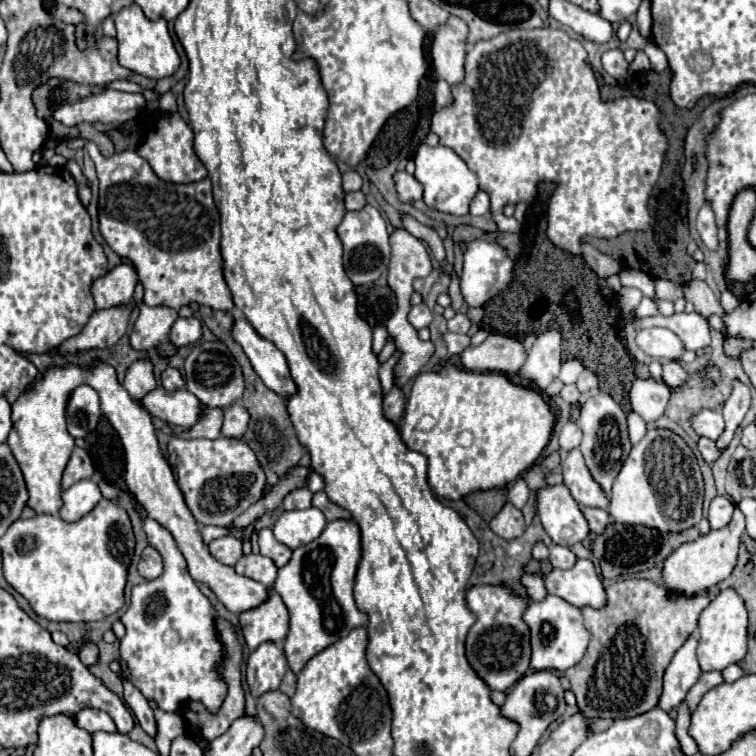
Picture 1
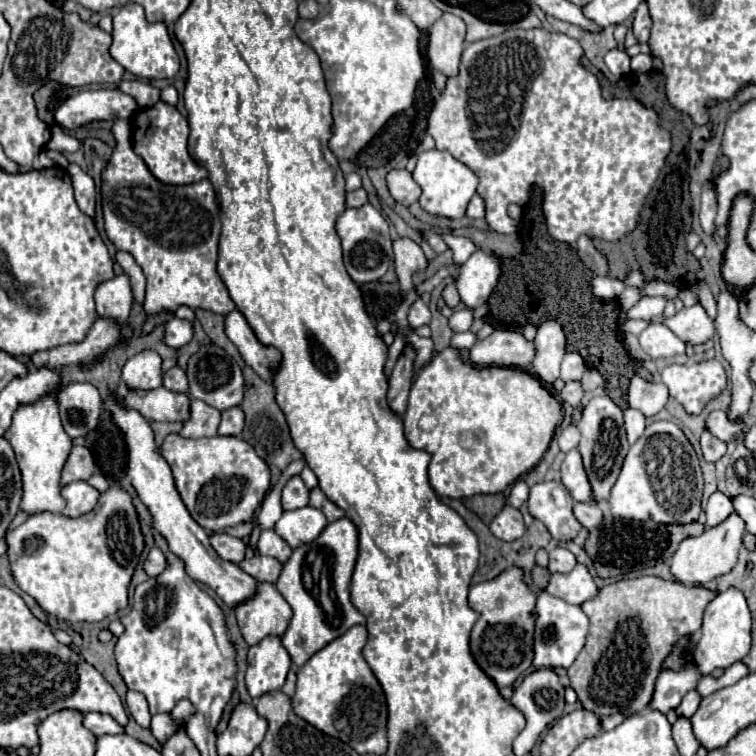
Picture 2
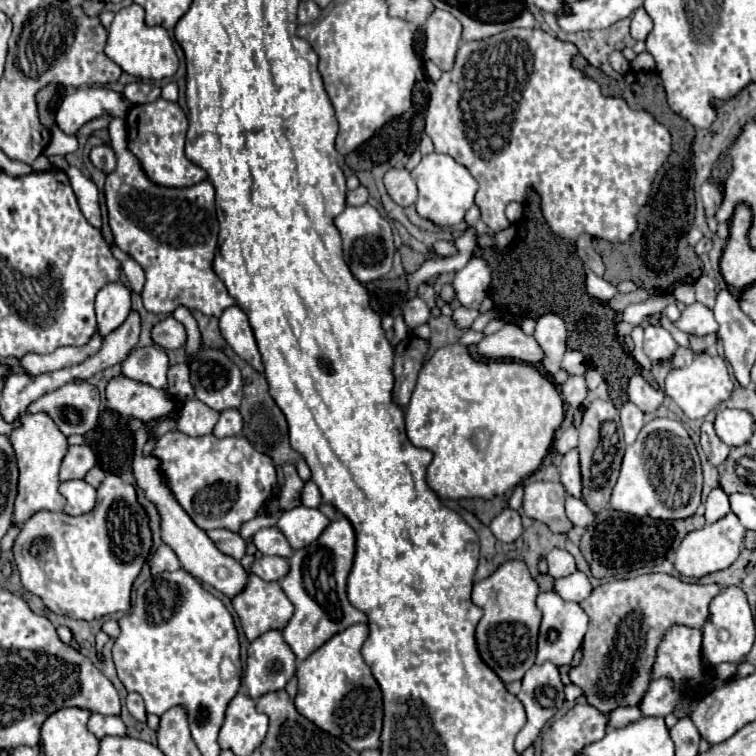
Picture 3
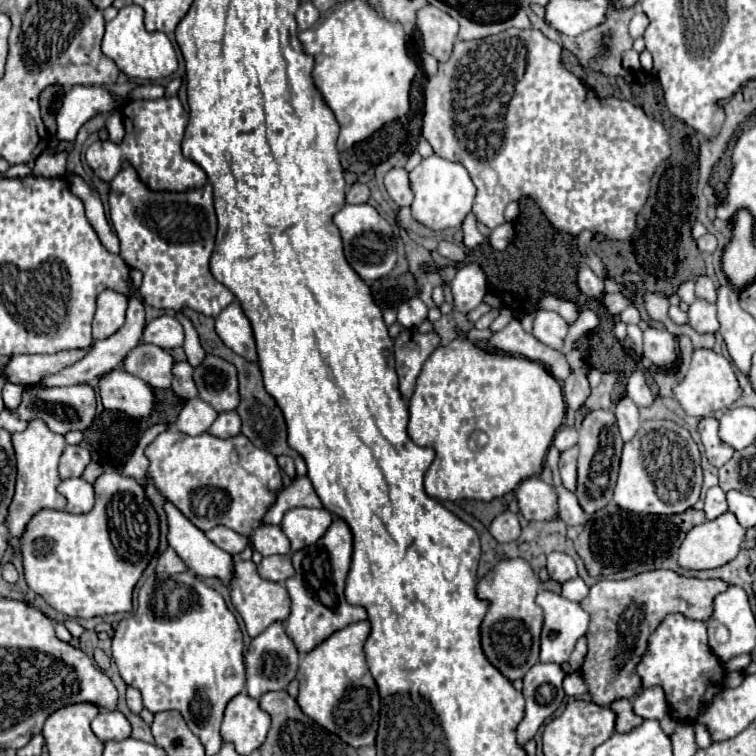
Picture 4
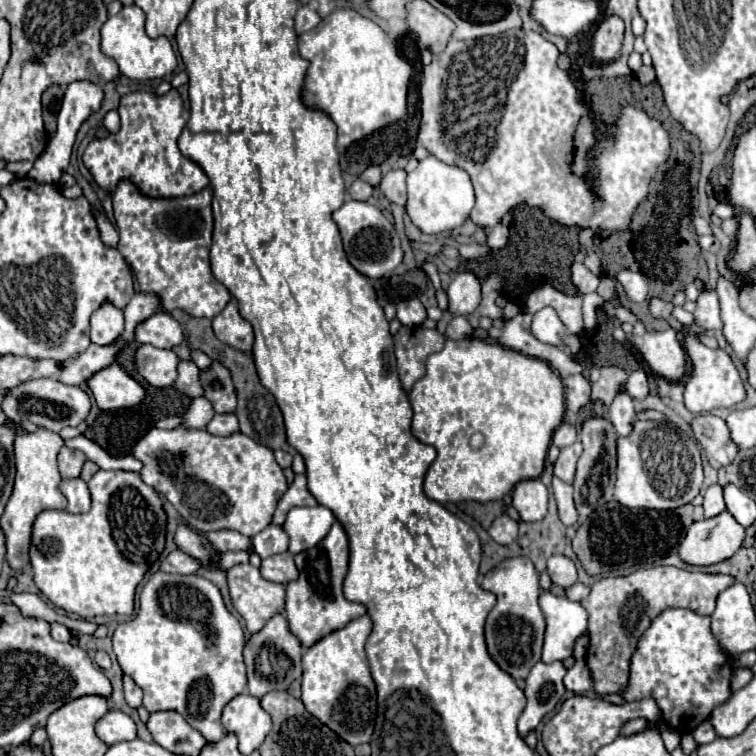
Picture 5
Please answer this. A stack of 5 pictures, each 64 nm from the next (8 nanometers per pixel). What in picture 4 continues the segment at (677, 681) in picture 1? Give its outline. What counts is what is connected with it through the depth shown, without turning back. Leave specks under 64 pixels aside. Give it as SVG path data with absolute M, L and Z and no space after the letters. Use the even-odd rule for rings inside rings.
M660 686L648 688L646 692L638 694L638 698L632 700L632 710L634 714L642 718L652 718L652 720L662 720L668 714L668 704L664 700L664 690Z

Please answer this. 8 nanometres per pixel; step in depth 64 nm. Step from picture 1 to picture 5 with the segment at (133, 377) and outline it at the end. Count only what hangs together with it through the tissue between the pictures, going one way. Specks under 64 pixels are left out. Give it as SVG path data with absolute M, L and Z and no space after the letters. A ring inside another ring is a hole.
M140 344L136 350L138 374L156 388L172 386L178 374L180 356L174 350L160 350L150 344Z

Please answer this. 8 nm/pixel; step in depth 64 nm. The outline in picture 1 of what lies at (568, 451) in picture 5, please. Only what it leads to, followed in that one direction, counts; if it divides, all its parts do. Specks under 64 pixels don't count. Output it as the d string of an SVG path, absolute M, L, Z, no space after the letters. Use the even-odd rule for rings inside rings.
M578 448L568 452L566 460L562 462L562 470L564 470L564 484L568 486L572 498L580 506L596 506L596 508L608 506L608 496L594 482Z

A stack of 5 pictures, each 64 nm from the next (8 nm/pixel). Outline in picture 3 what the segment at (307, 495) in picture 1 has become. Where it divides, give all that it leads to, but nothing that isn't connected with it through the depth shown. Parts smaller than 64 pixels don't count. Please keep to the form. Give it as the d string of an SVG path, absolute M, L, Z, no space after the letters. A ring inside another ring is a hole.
M284 462L282 470L284 470L284 476L286 476L286 484L284 484L284 488L280 490L280 504L282 504L284 510L286 510L286 508L292 508L292 506L298 506L296 496L298 496L298 492L300 492L300 488L302 488L304 482L302 482L300 476L296 474L296 468L294 468L292 462Z

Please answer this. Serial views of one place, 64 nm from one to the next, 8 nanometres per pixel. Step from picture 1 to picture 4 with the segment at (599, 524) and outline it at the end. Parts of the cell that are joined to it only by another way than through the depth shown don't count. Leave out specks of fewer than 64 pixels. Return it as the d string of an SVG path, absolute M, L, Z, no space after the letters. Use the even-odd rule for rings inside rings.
M554 474L554 488L556 488L556 494L558 494L558 514L566 522L566 526L584 524L586 518L584 518L584 512L582 512L578 500L576 500L574 492L564 488L558 474Z

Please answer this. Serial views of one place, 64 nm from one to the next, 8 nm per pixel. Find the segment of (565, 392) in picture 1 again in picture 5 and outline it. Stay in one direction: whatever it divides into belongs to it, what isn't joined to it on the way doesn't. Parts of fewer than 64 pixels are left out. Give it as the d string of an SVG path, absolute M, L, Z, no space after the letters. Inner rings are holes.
M582 374L568 376L564 380L566 386L566 408L578 412L590 402L590 382Z

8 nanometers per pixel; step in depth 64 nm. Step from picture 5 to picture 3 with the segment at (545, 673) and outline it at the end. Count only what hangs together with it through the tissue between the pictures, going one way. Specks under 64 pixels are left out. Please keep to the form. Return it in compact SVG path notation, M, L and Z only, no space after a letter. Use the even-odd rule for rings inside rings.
M550 662L538 666L534 664L522 678L522 690L518 692L520 702L526 710L526 724L516 736L516 750L524 752L544 724L562 708L564 704L564 684L560 680L560 672Z

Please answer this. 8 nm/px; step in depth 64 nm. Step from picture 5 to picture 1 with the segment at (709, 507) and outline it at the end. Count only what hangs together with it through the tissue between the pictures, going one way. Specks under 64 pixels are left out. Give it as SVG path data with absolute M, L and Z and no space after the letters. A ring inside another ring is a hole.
M716 496L712 502L710 502L710 510L708 510L708 522L710 522L710 528L716 530L716 528L722 528L730 522L732 518L732 512L734 512L734 502L724 498L724 496Z

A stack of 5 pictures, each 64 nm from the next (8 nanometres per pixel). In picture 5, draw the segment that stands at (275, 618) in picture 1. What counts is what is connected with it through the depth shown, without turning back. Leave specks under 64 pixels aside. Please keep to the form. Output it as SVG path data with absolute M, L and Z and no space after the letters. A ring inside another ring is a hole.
M238 564L226 572L228 576L228 588L232 596L232 604L238 610L238 614L244 618L246 628L250 634L258 632L276 612L284 612L284 586L266 580L258 568L250 564Z

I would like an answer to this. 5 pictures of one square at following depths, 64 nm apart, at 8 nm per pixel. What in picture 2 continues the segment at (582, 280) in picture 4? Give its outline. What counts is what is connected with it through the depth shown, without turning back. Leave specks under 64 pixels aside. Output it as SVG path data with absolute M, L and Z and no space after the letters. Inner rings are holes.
M594 276L592 278L592 294L596 298L602 298L602 300L618 298L624 288L626 286L620 280L612 280L612 278L606 278L606 276Z

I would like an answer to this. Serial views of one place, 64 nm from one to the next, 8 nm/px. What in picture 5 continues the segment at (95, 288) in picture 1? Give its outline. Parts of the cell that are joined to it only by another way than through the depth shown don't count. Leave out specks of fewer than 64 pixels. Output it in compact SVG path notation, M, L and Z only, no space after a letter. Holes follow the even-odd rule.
M104 304L90 318L90 340L98 346L108 346L108 342L116 342L124 332L124 314L120 308L112 304Z

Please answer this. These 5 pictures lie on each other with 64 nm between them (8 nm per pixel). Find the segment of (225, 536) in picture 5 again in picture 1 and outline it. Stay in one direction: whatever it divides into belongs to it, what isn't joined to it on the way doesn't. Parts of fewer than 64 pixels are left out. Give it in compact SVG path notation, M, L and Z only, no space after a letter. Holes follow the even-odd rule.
M232 536L212 540L210 542L210 552L220 562L224 562L228 566L234 566L242 558L242 540L232 538Z

